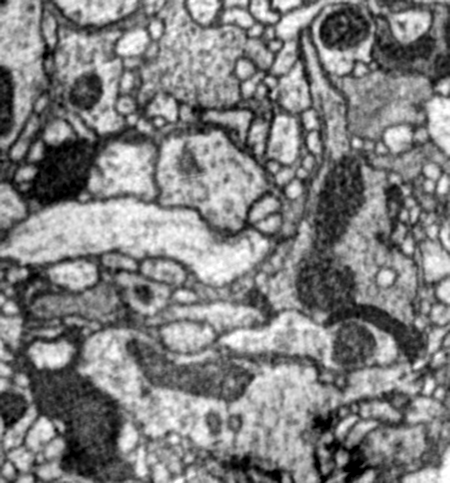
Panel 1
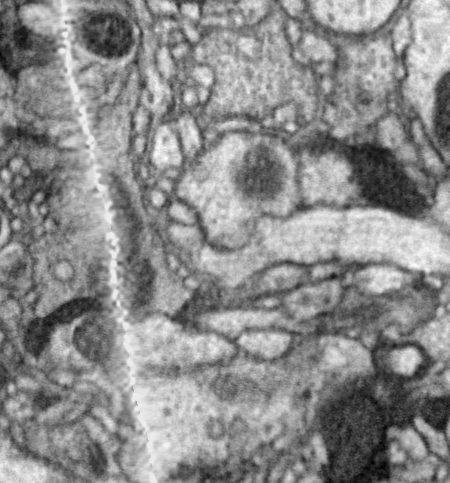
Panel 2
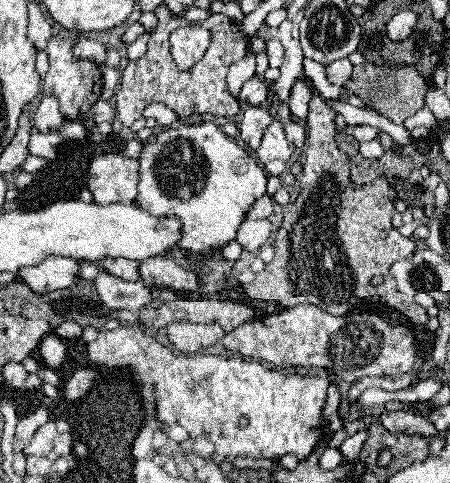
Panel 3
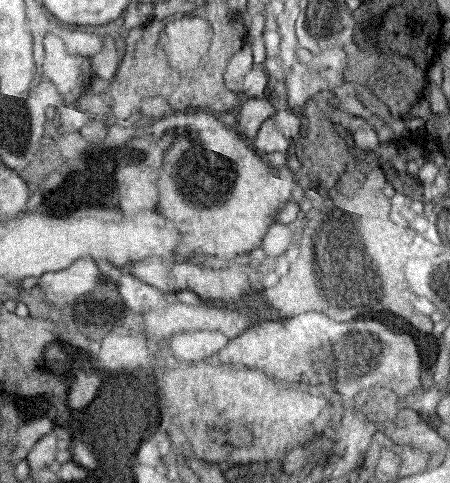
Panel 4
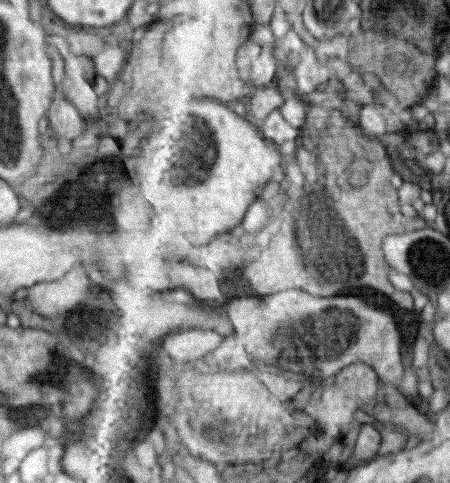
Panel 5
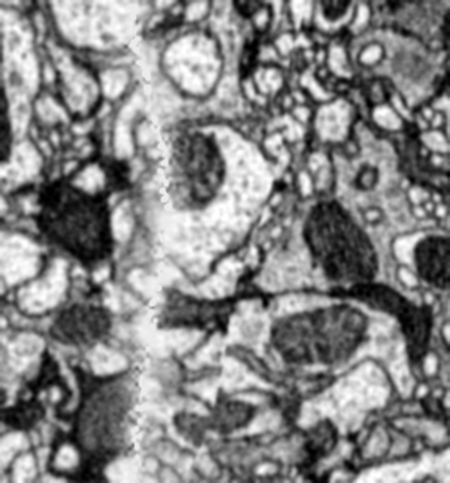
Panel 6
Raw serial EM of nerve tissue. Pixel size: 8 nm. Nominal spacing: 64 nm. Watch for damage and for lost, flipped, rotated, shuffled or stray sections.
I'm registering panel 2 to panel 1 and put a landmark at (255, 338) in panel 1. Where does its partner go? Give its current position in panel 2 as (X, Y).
(195, 344)

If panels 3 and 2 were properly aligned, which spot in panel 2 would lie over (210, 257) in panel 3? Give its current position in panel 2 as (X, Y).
(230, 261)

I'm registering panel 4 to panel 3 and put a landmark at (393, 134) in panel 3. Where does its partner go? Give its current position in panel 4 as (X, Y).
(389, 126)

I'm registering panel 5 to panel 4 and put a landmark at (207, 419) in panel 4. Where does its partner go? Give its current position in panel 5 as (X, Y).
(203, 419)

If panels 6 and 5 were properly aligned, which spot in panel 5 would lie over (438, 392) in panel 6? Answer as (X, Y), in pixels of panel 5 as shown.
(429, 393)

